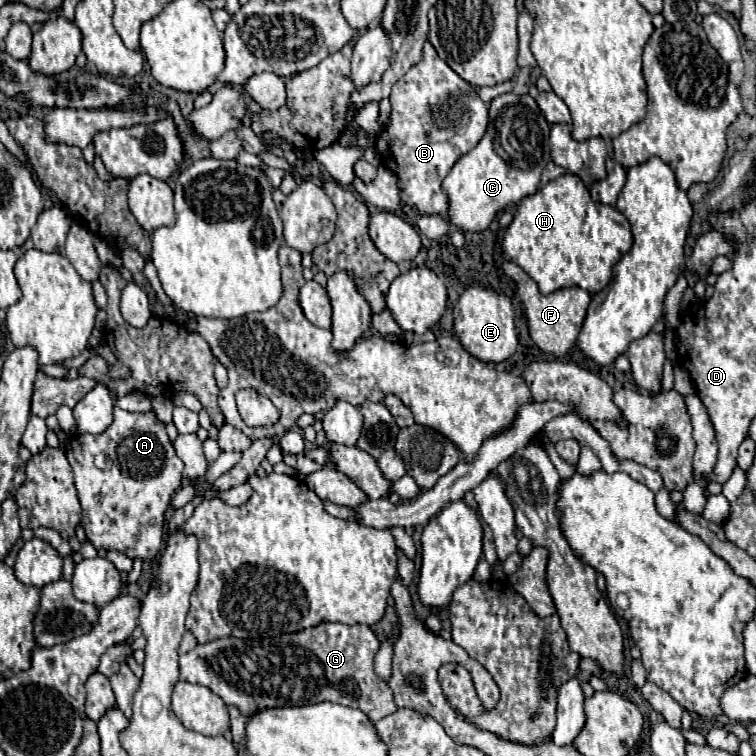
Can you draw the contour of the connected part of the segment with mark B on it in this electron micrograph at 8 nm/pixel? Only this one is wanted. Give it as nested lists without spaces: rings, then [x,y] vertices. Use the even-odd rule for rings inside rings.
[[[430,43],[424,45],[422,63],[412,67],[402,79],[396,81],[390,93],[390,103],[390,125],[376,139],[380,159],[382,149],[388,149],[388,165],[402,183],[400,199],[408,207],[422,215],[438,213],[444,217],[448,211],[448,199],[442,193],[440,183],[454,167],[454,163],[472,151],[482,139],[488,125],[488,105],[478,97],[476,87],[460,79],[446,65],[446,61],[438,57]],[[434,109],[444,109],[444,123],[434,119]]]

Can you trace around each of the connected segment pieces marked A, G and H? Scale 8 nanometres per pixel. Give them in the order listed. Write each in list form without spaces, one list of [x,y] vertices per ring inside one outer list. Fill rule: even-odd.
[[[114,409],[114,423],[98,435],[80,433],[70,439],[66,449],[68,463],[74,471],[78,499],[82,507],[82,529],[86,531],[88,541],[96,549],[116,549],[126,553],[130,559],[154,559],[162,547],[164,537],[164,513],[170,505],[172,495],[182,483],[184,463],[176,455],[164,423],[152,413],[130,413],[124,409]]]
[[[320,623],[312,629],[302,629],[292,635],[266,637],[266,639],[236,639],[222,637],[204,645],[196,645],[192,651],[180,655],[180,681],[198,683],[224,699],[226,705],[234,705],[244,717],[252,717],[268,707],[302,707],[312,703],[340,703],[364,711],[372,723],[392,715],[398,707],[392,699],[392,691],[374,671],[374,655],[380,649],[378,635],[366,625],[342,625]]]
[[[562,175],[556,181],[544,185],[534,195],[524,197],[502,241],[504,255],[516,265],[520,265],[538,283],[542,295],[548,295],[564,287],[582,287],[592,295],[602,291],[612,279],[614,265],[630,247],[632,247],[632,229],[628,219],[610,205],[594,203],[590,199],[586,185],[576,175]]]

